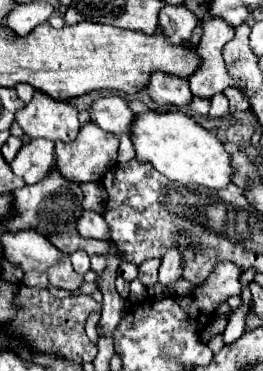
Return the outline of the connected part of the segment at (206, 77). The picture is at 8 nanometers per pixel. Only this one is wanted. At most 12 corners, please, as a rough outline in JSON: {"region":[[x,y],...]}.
{"region":[[204,20],[196,52],[202,62],[188,78],[194,96],[212,98],[228,84],[222,48],[234,28]]}

